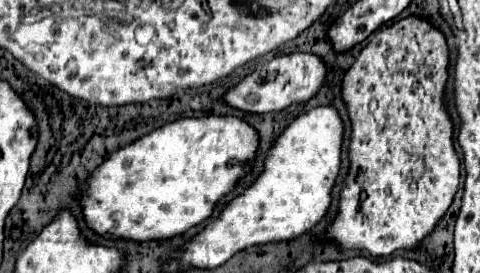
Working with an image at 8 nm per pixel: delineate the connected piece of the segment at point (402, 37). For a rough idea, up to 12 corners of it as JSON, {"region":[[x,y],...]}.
{"region":[[423,16],[347,70],[327,232],[415,248],[459,186],[447,38]]}

